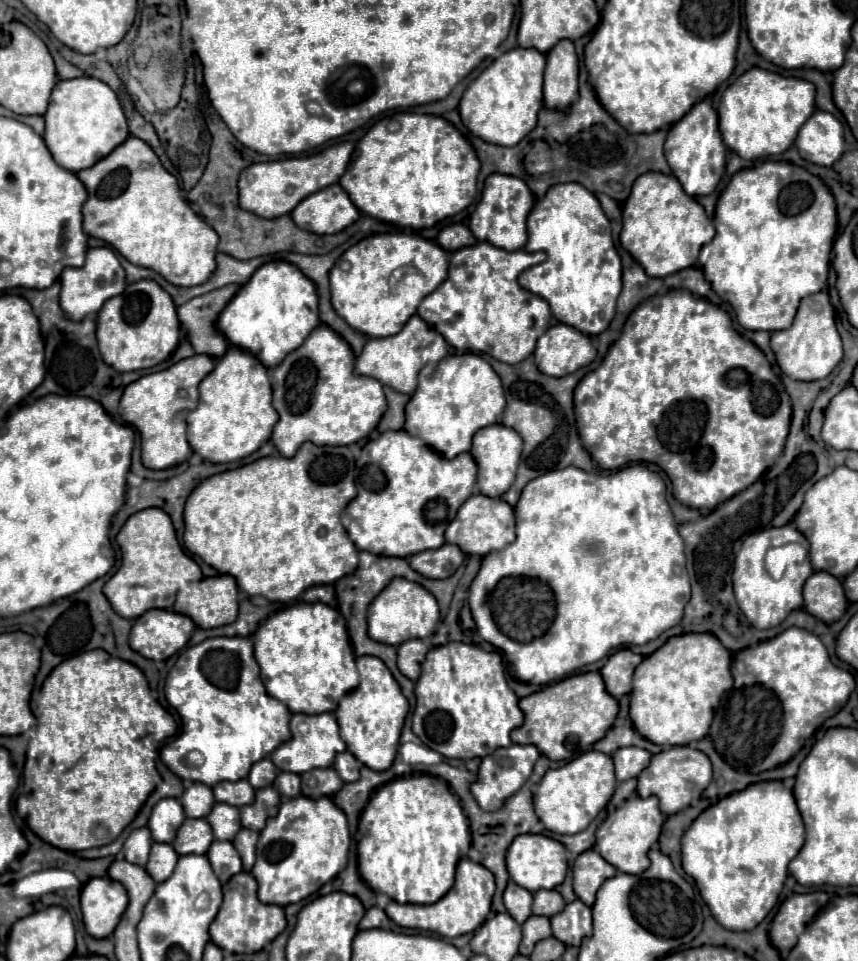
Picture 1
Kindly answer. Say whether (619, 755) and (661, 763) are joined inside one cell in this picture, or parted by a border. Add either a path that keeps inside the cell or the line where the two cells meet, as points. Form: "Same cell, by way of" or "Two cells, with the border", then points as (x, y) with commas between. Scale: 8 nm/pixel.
Two cells, with the border (637, 778), (639, 776), (639, 773), (642, 772), (644, 768), (647, 768), (647, 765), (650, 763), (651, 757), (653, 755)

